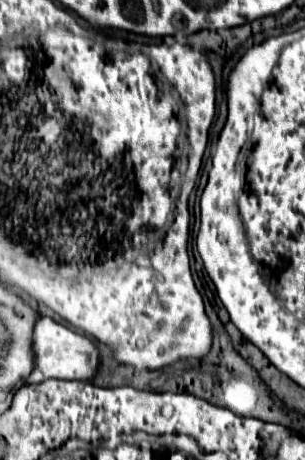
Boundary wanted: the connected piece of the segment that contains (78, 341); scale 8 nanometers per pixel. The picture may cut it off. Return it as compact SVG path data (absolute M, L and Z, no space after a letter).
M39 317L33 331L33 351L35 351L35 369L29 375L27 383L41 383L47 379L77 379L77 381L93 381L99 371L99 347L87 339L71 331L69 327L49 319Z

